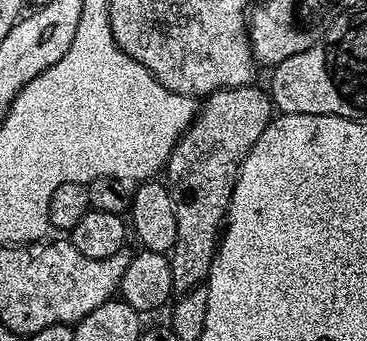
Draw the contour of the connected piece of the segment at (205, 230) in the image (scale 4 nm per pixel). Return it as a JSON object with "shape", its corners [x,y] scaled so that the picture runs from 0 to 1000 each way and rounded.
{"shape":[[[698,255],[610,258],[564,284],[458,466],[452,548],[474,592],[482,654],[477,721],[458,754],[469,845],[482,865],[501,865],[564,824],[654,487],[747,346],[738,279]]]}

